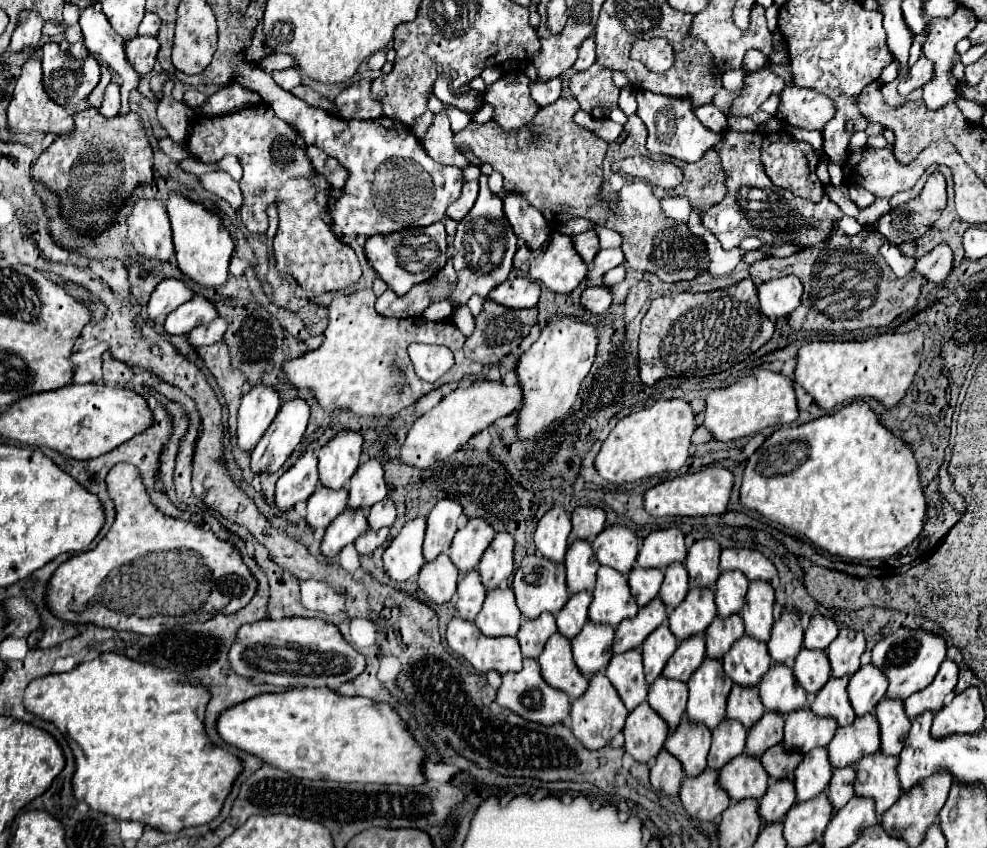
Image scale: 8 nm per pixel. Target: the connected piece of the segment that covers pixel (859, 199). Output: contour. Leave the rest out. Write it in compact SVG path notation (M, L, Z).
M851 184L851 186L847 186L847 190L849 190L849 196L851 196L851 200L859 206L859 208L867 208L873 200L875 200L875 196L871 194L871 192L867 192L867 190L863 190L861 186L855 186L855 184Z

